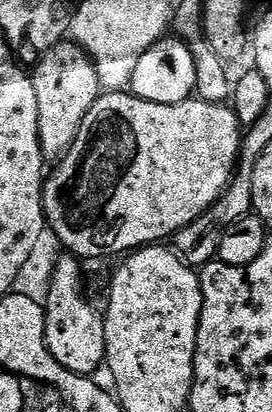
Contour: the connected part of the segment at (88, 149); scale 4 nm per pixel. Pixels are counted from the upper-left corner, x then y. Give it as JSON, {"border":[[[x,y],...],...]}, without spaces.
{"border":[[[129,90],[106,91],[97,97],[97,101],[93,103],[91,110],[87,110],[87,118],[83,118],[75,142],[65,151],[64,156],[56,161],[54,168],[57,169],[50,176],[48,173],[44,177],[41,201],[45,207],[45,219],[48,227],[61,239],[61,244],[65,247],[62,249],[78,258],[117,255],[117,257],[120,257],[122,254],[128,254],[138,248],[168,241],[176,236],[179,230],[183,230],[191,222],[195,222],[195,218],[202,216],[225,193],[225,187],[229,185],[229,181],[233,179],[237,170],[242,139],[243,125],[239,123],[228,103],[213,104],[209,100],[190,98],[178,104],[156,104],[134,96],[132,91]]]}

